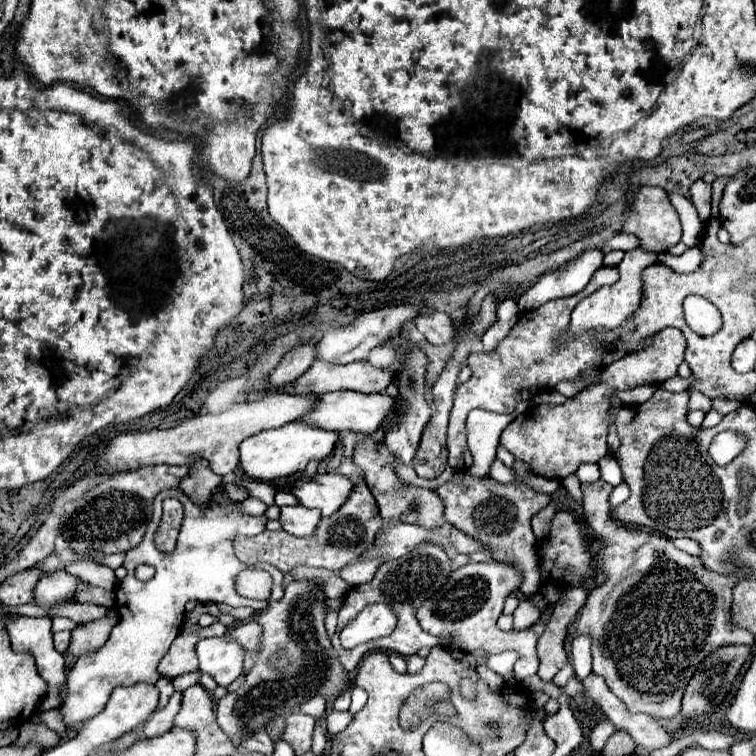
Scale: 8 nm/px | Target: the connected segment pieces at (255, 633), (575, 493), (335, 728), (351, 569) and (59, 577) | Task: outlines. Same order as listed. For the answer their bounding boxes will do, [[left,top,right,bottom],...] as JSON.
[[230,621,262,651],[562,475,582,503],[326,711,354,735],[338,559,384,587],[34,569,80,607]]

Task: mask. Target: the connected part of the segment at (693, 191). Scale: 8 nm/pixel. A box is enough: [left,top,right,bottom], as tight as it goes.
[690,179,712,223]

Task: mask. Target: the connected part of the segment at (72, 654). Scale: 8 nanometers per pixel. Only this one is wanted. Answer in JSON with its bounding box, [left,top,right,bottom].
[66,610,117,663]

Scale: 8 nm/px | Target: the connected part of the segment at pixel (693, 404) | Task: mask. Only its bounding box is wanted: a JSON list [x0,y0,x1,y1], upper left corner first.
[688,391,710,411]

